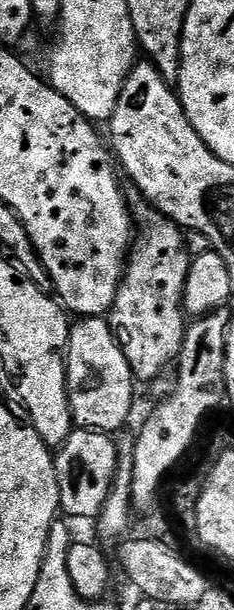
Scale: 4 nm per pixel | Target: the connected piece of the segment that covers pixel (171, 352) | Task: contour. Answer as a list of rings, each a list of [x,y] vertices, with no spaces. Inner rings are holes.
[[[130,190],[127,202],[140,227],[132,240],[125,273],[117,287],[113,310],[108,312],[107,318],[117,343],[125,349],[134,380],[153,381],[169,362],[170,366],[181,354],[187,326],[183,300],[191,258],[185,247],[182,228],[160,211],[150,209],[151,204],[140,191]]]

